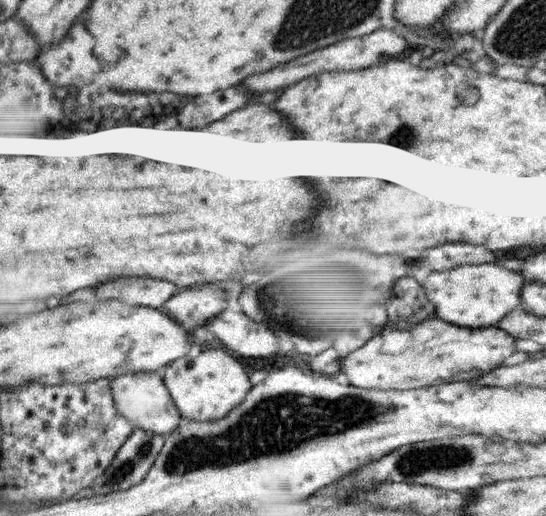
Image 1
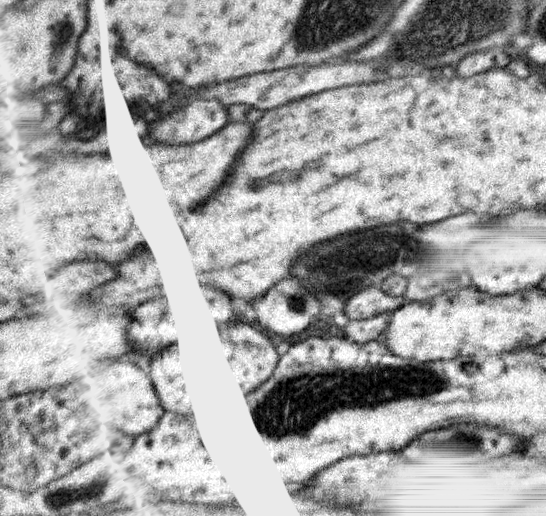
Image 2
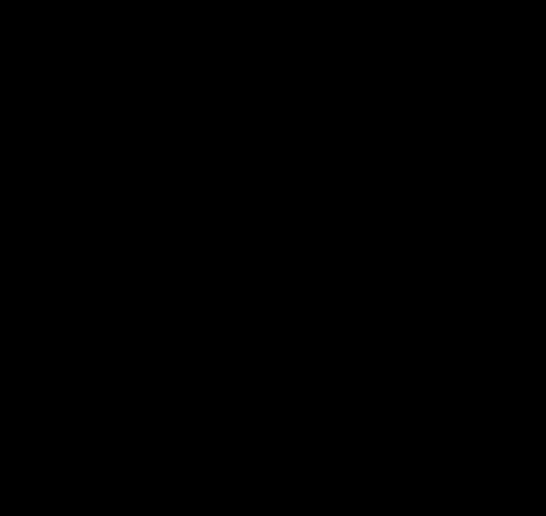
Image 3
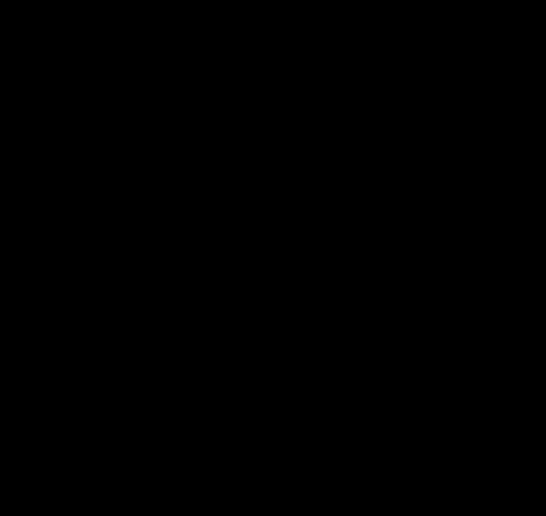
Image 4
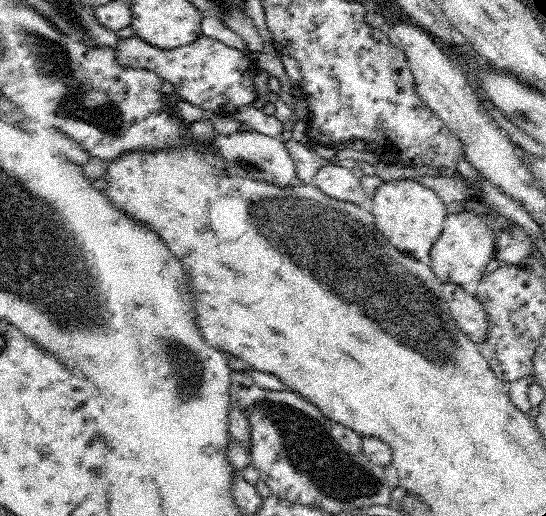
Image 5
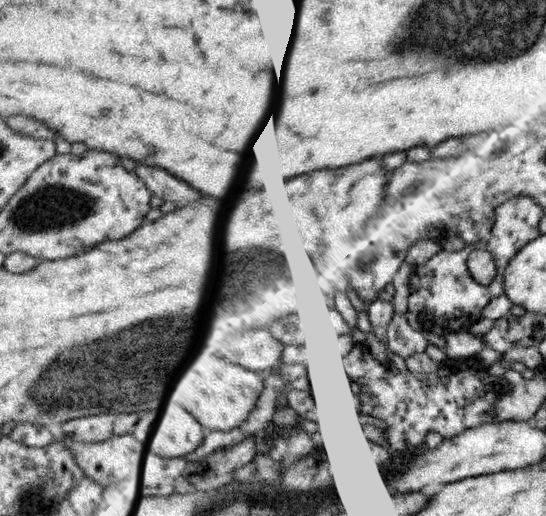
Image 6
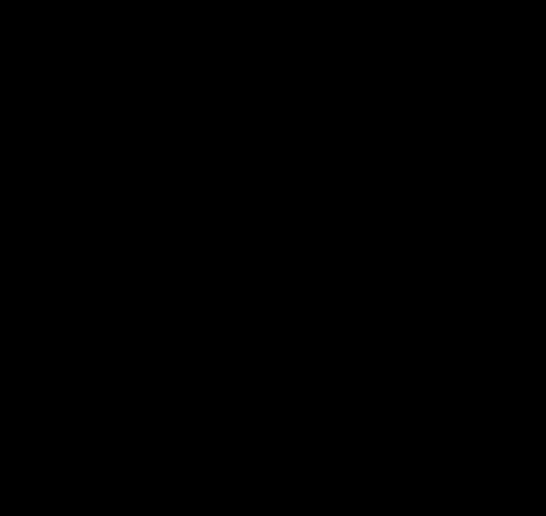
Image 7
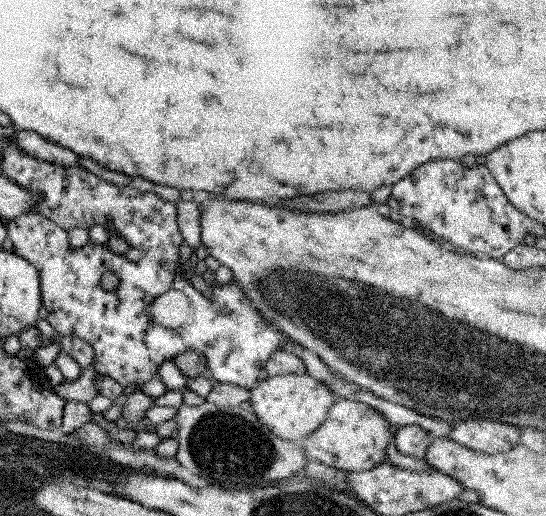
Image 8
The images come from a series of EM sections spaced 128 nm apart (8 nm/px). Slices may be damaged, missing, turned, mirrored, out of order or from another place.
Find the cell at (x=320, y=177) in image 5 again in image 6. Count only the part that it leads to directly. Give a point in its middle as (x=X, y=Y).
(x=255, y=352)

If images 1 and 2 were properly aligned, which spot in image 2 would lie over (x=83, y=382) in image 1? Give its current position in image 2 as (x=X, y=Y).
(x=73, y=379)

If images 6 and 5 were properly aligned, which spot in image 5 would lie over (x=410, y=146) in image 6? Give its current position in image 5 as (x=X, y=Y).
(x=106, y=180)

